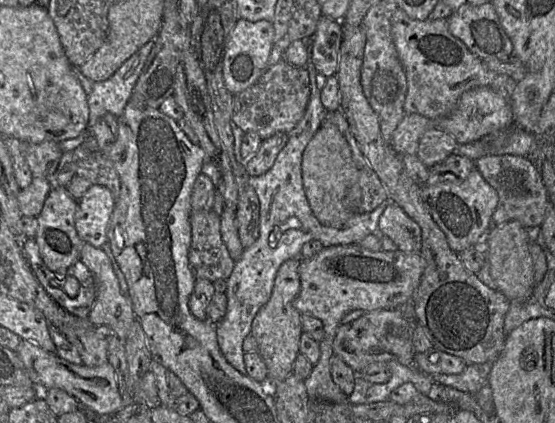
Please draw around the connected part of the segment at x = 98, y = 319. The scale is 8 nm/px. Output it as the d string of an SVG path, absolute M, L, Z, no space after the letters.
M85 243L81 249L79 261L91 271L96 285L96 299L92 309L86 316L87 320L92 325L108 326L114 330L120 339L125 339L136 322L136 316L131 299L128 294L124 294L121 290L111 260L100 248Z

